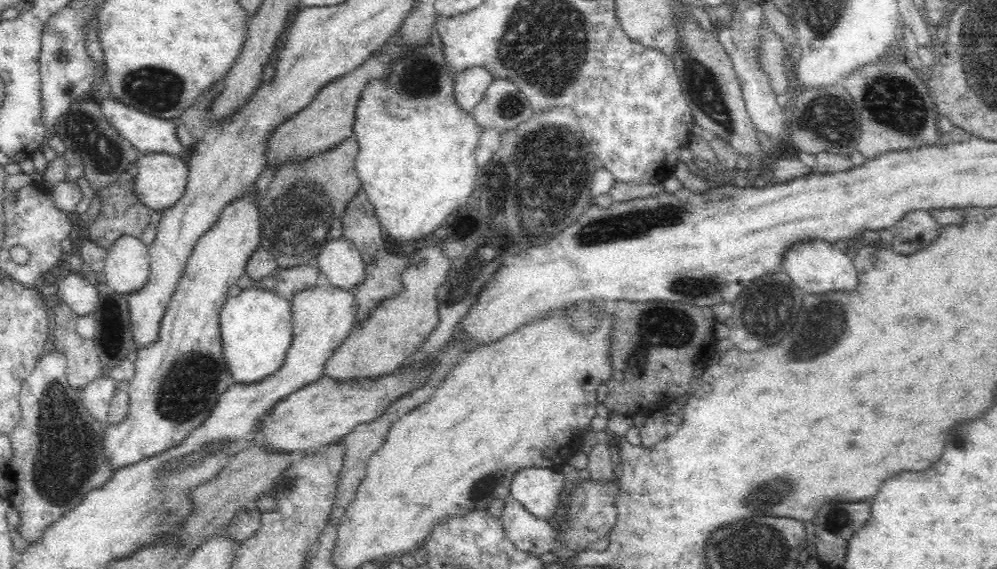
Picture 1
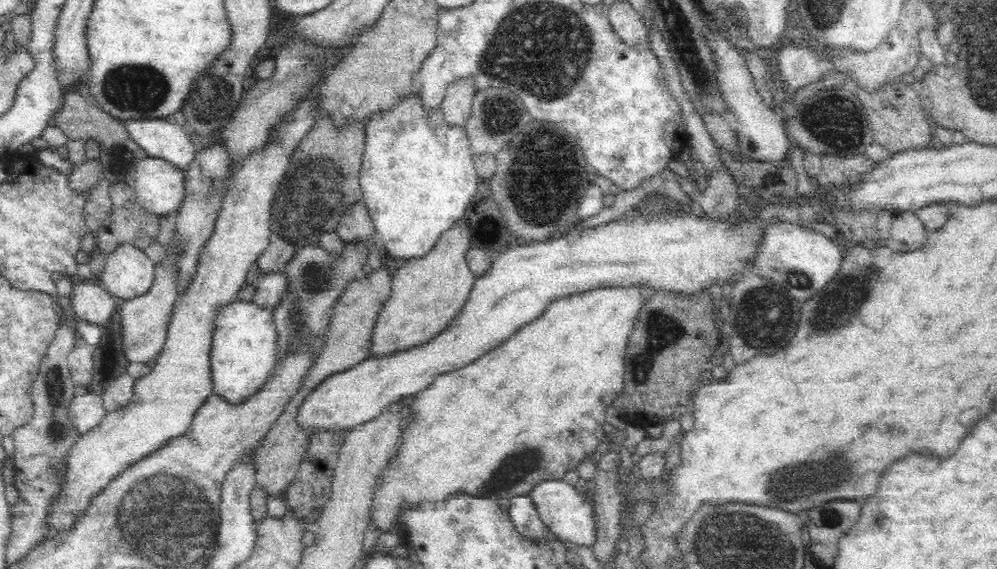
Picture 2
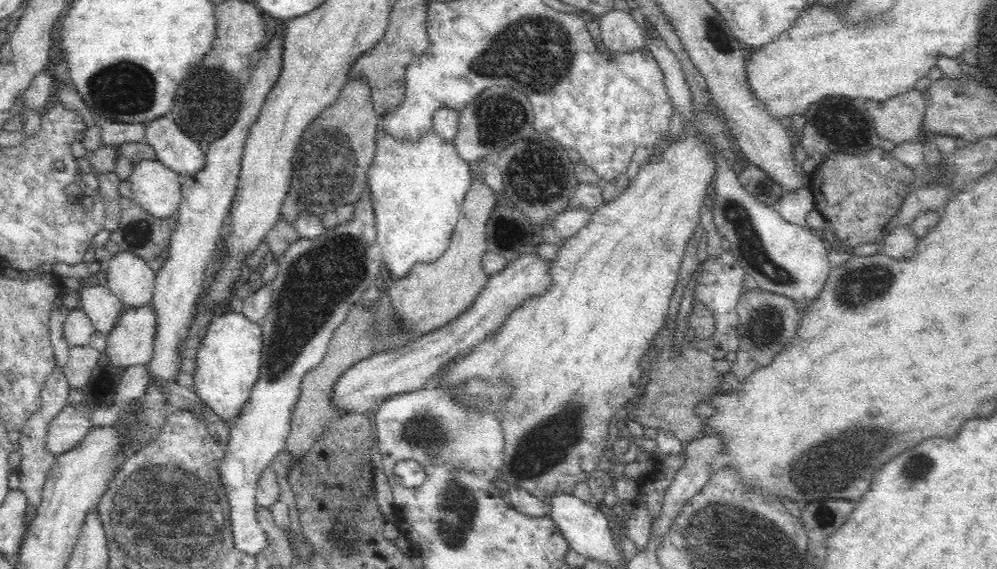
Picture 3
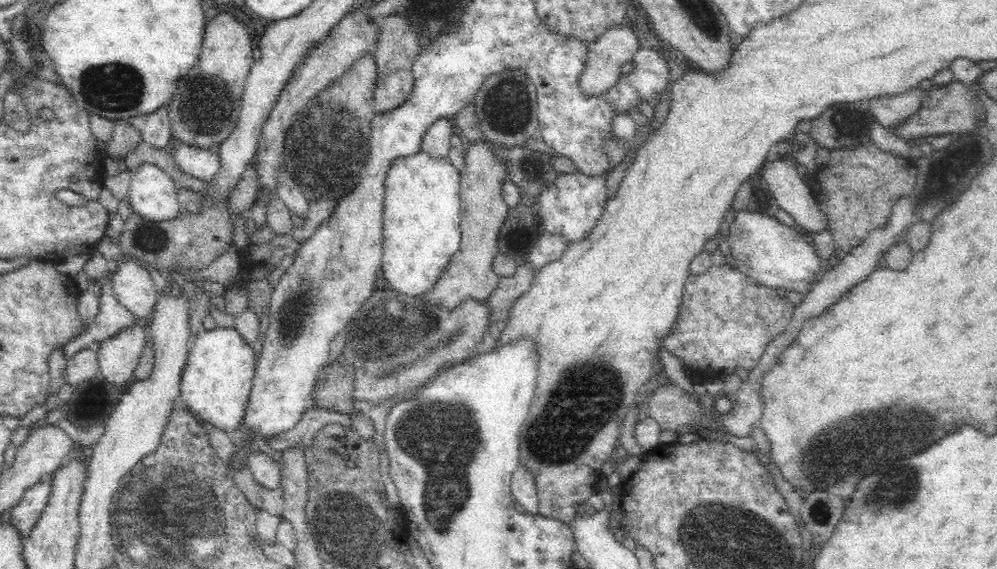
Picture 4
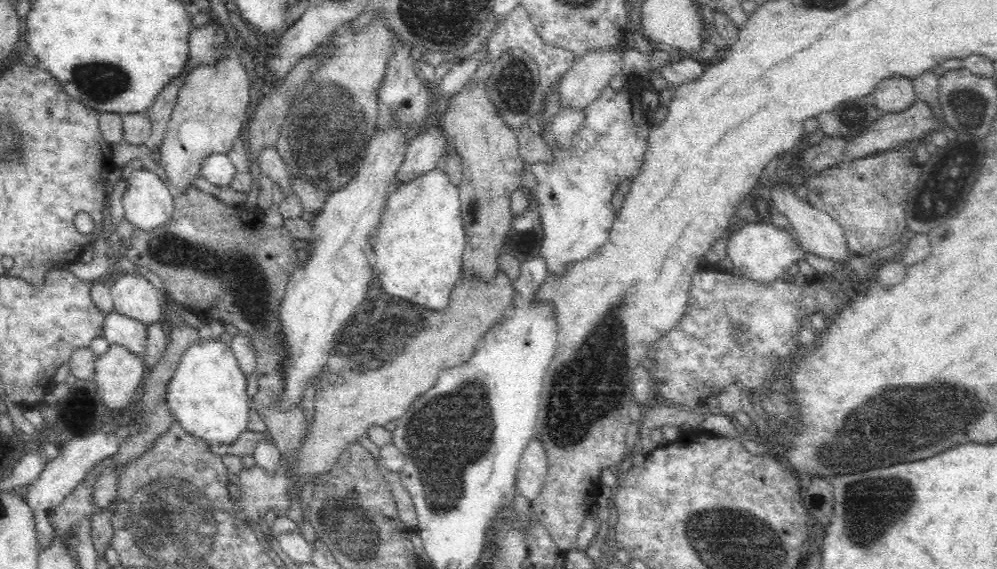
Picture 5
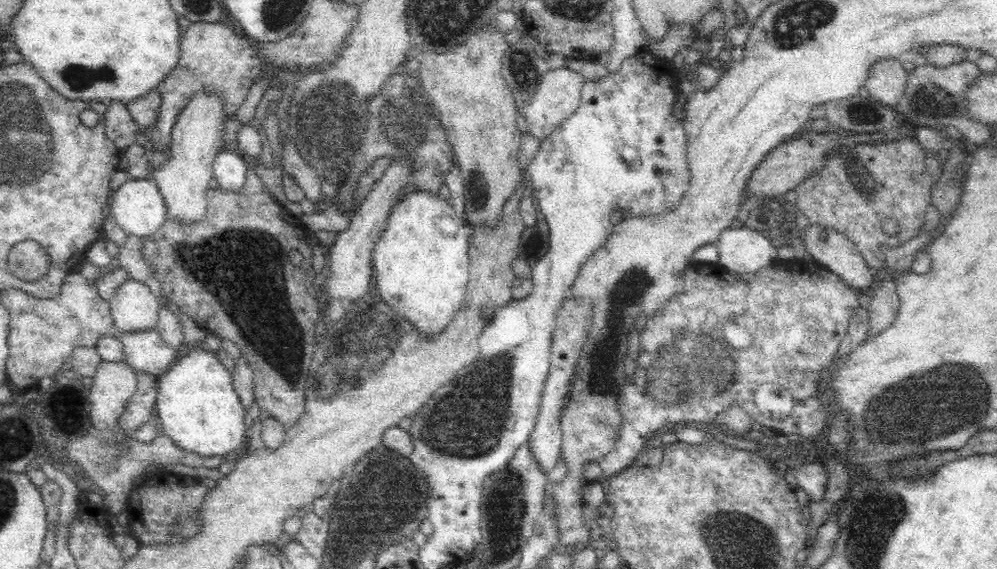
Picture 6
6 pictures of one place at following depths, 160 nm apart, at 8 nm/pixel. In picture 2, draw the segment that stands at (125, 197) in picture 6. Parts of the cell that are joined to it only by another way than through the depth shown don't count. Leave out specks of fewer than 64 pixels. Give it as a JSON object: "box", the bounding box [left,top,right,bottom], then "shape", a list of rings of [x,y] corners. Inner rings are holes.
{"box":[134,156,187,216],"shape":[[[145,156],[136,164],[134,201],[143,210],[173,216],[187,196],[181,166],[162,157]]]}

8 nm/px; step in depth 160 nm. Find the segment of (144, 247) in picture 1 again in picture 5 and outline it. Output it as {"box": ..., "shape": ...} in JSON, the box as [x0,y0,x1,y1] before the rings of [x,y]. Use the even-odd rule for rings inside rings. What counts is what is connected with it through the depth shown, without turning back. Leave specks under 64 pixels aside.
{"box":[109,273,163,326],"shape":[[[140,273],[118,276],[109,294],[118,313],[136,318],[146,326],[163,321],[159,291]]]}

